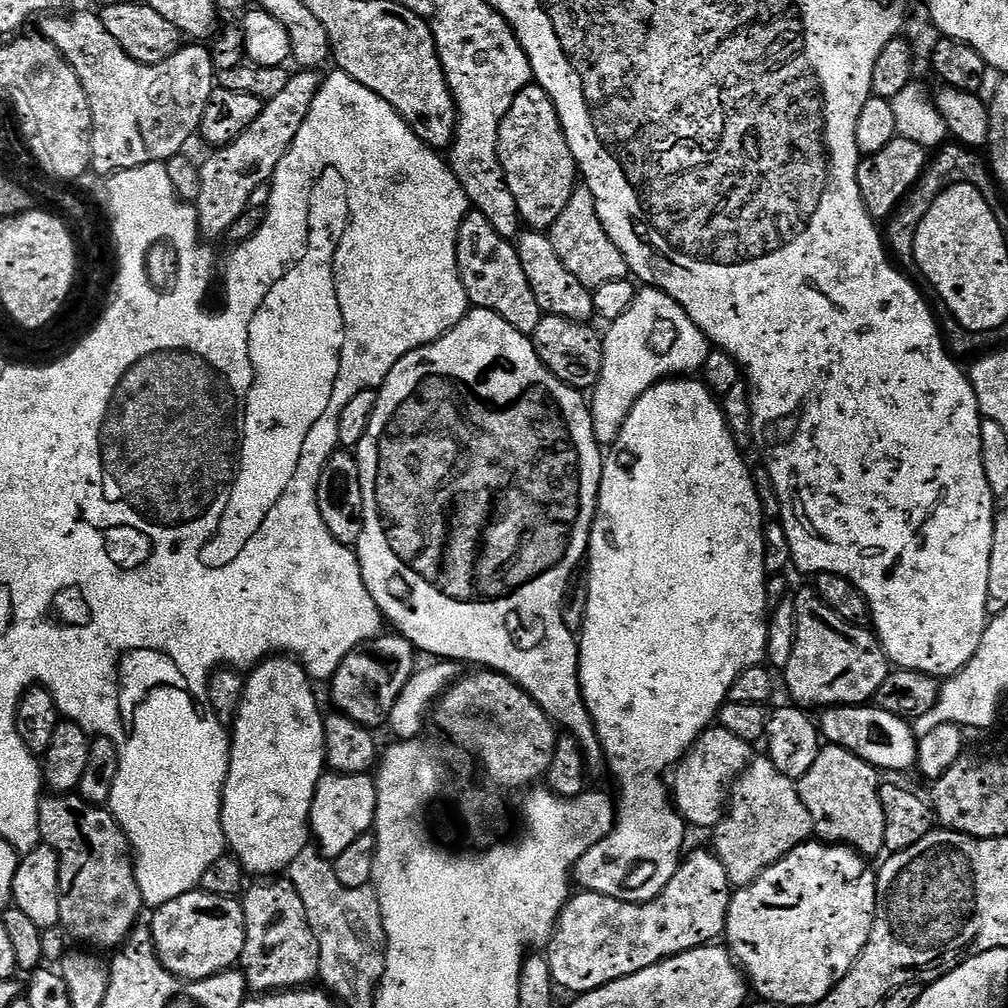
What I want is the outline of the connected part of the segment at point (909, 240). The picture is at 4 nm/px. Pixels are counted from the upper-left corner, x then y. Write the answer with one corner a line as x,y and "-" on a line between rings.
948,142
929,159
928,167
920,175
919,182
904,197
899,209
892,213
886,224
886,227
888,227
888,232
886,228
886,247
901,265
911,265
915,261
914,238
918,234
918,226
922,226
922,218
926,218
926,213
930,210
930,206
934,206
938,194
942,194
955,184
969,184
977,188
989,202
995,201
995,196
998,196
998,185
989,165
986,163
985,157
983,155
980,157
980,155
979,151
959,142

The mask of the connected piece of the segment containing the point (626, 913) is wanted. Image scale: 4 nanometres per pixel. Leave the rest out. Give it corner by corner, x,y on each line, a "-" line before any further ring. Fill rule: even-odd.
689,851
681,859
680,869
676,871
674,878
670,878
662,894
645,904
622,902
618,898
597,892
577,891
561,910
556,929
552,931
552,938
546,945
550,974
557,989
564,991
565,988
572,992
568,994
598,990
618,978
638,974
638,970
646,970
646,966
660,964
686,950
703,948
706,944
719,941
724,936
734,886
728,881
726,866
722,866
715,851
707,851

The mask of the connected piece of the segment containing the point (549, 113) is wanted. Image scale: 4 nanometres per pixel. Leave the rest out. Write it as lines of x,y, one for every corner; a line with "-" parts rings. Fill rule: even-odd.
533,82
525,86
518,98
514,98
514,106
510,106
506,118
502,118
502,126
498,130
498,158
502,162
506,186
510,186
510,194
514,194
521,221
532,230
551,230
554,222
558,222
558,214
566,210
566,202
570,202
572,192
578,186
578,169
574,154
566,142
558,110
539,84

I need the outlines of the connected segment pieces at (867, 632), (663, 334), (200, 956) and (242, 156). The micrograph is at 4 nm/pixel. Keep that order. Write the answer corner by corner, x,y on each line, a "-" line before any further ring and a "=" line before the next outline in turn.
808,586
802,589
800,593
795,593
794,599
796,602
794,654
790,654
790,662
782,670
784,684
788,687
789,694
793,696
792,700
808,710
836,708
839,704
867,705
875,697
878,686
886,682
890,671
890,661
884,653
884,647
876,639
875,631
871,627
851,624
838,618
838,614
834,614
834,610
830,610
830,606
822,602
815,587
=
644,286
637,291
634,302
622,318
611,321
607,325
608,333
603,333
604,361
600,371
600,381
590,392
590,411
592,413
592,429
596,435
596,443
601,446
610,446
618,438
634,402
646,394
661,380
669,378
684,378
689,374
696,374
703,369
710,351
710,345
706,334
694,326
690,314
670,298
670,294
663,292
661,288
=
197,890
166,902
151,915
152,941
158,958
162,966
166,966
166,970
170,970
170,974
174,974
179,980
205,980
239,965
244,949
244,906
239,899
222,898
218,894
=
296,70
292,72
290,82
286,82
283,90
266,101
262,114
238,134
234,142
225,148
215,149
200,164
202,174
202,194
194,202
196,222
200,225
200,234
205,241
216,240
224,236
249,211
250,194
258,186
269,183
276,172
278,162
290,150
294,138
298,138
298,130
302,130
302,122
306,122
306,114
310,114
310,106
320,93
322,76
316,70

